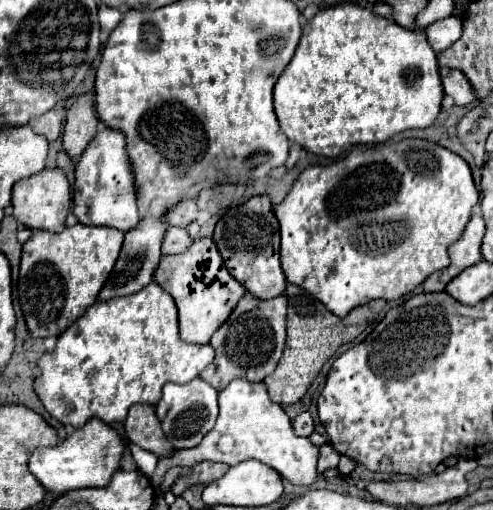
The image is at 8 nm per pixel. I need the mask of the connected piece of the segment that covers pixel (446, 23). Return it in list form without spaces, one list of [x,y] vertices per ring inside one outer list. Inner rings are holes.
[[[447,17],[443,21],[435,21],[425,29],[427,37],[431,39],[431,45],[435,53],[447,49],[461,37],[461,19],[459,17]]]

